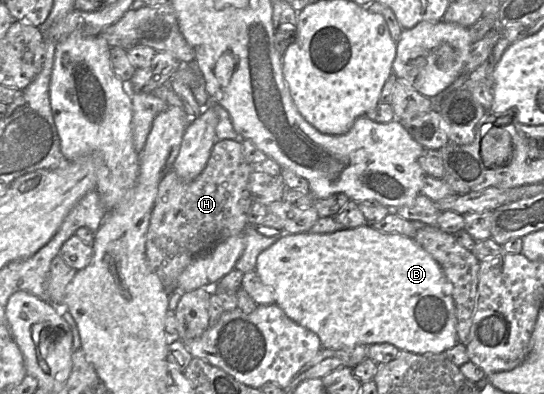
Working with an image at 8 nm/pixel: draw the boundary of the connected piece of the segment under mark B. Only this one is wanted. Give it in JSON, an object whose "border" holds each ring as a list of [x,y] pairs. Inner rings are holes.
{"border":[[[370,224],[329,234],[284,234],[259,254],[255,271],[273,291],[275,304],[297,324],[317,334],[322,348],[390,343],[399,351],[439,354],[459,342],[450,286],[440,265],[412,238],[383,233]]]}

